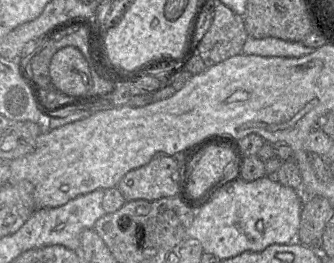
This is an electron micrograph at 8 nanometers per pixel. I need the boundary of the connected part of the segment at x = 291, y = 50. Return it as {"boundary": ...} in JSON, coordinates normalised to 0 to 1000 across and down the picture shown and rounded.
{"boundary":[[[823,141],[737,148],[725,183],[734,209],[787,217],[901,217],[937,202],[952,183],[928,183],[904,160],[874,160]]]}

